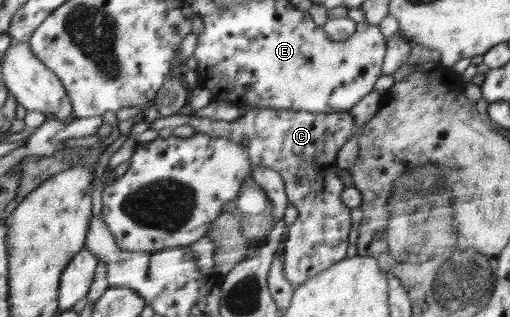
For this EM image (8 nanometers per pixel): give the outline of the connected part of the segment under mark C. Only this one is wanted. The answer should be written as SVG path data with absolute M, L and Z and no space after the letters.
M251 108L244 116L234 121L215 120L209 118L193 117L191 115L173 114L173 115L150 115L150 129L160 131L166 127L176 129L181 125L194 127L196 132L202 135L225 138L232 140L235 144L241 145L247 151L252 161L252 166L263 166L280 172L284 181L284 187L287 189L288 200L293 207L297 207L297 218L293 225L286 229L285 244L281 251L283 261L284 279L294 288L308 282L319 273L323 273L337 262L345 259L347 253L347 235L351 227L351 217L349 217L349 207L341 199L346 186L337 177L335 161L337 153L341 147L356 134L356 119L346 111L337 111L335 113L315 113L311 111L293 111L285 109L271 108Z

